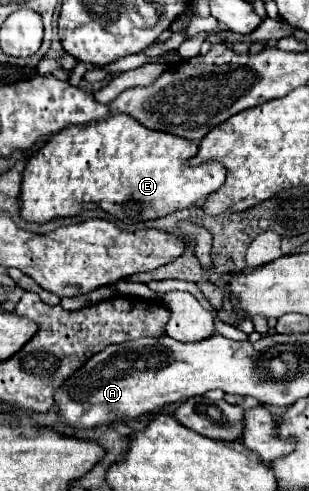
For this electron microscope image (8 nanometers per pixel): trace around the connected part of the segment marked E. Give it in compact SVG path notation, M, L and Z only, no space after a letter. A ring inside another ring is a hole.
M114 115L102 119L98 123L90 123L88 127L66 127L64 131L54 133L28 161L22 171L22 191L20 191L20 217L28 223L48 223L52 219L64 219L80 215L86 203L98 205L112 213L116 219L124 223L150 221L174 211L192 207L202 203L212 191L220 189L226 171L220 163L204 163L198 167L184 165L186 159L194 157L198 151L198 143L150 131L144 125L138 125L128 115Z

